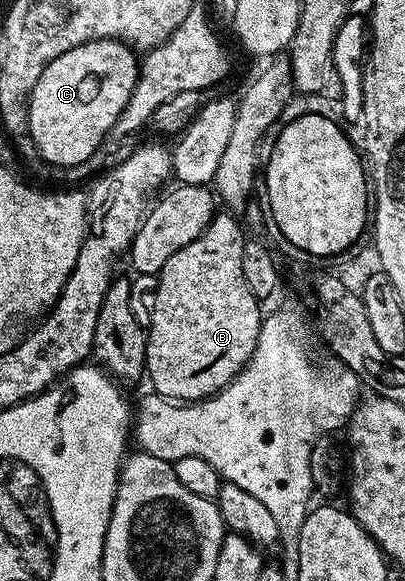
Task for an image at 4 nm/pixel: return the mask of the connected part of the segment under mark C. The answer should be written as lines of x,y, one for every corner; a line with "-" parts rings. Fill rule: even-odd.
92,39
89,43
79,45
75,49
67,49
39,77
35,89
29,94
27,118
29,135
37,147
37,155
57,167
81,167
99,149
101,142
107,138
111,125
123,113
127,101
137,84
139,59
134,48
119,39

